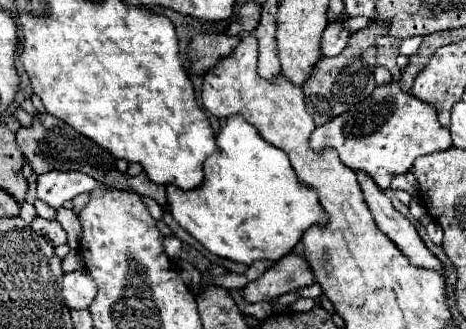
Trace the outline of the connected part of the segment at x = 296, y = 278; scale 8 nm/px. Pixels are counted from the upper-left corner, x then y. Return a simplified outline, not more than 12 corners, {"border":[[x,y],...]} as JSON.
{"border":[[286,255],[242,289],[246,303],[274,301],[314,283],[304,255]]}

